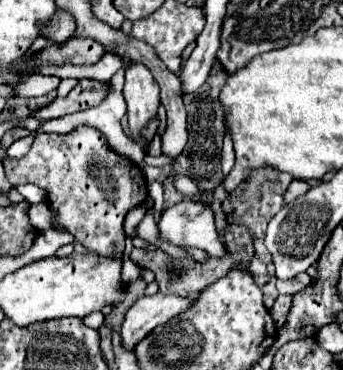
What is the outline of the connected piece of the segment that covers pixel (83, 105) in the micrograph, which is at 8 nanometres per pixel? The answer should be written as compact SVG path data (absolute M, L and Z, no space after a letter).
M83 78L83 80L79 80L79 84L65 98L57 96L51 104L47 104L47 106L31 112L29 116L45 122L45 120L61 118L65 114L81 112L81 110L87 110L91 106L97 106L105 98L107 92L109 92L109 84L103 84L99 80Z

